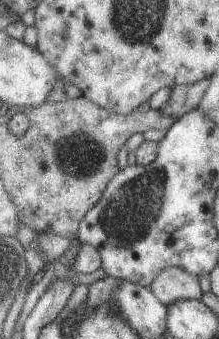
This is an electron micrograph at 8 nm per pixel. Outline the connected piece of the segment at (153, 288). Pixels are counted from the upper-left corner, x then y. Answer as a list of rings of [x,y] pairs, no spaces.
[[[174,266],[159,271],[148,288],[165,306],[177,299],[200,300],[202,295],[198,286],[198,277]]]

